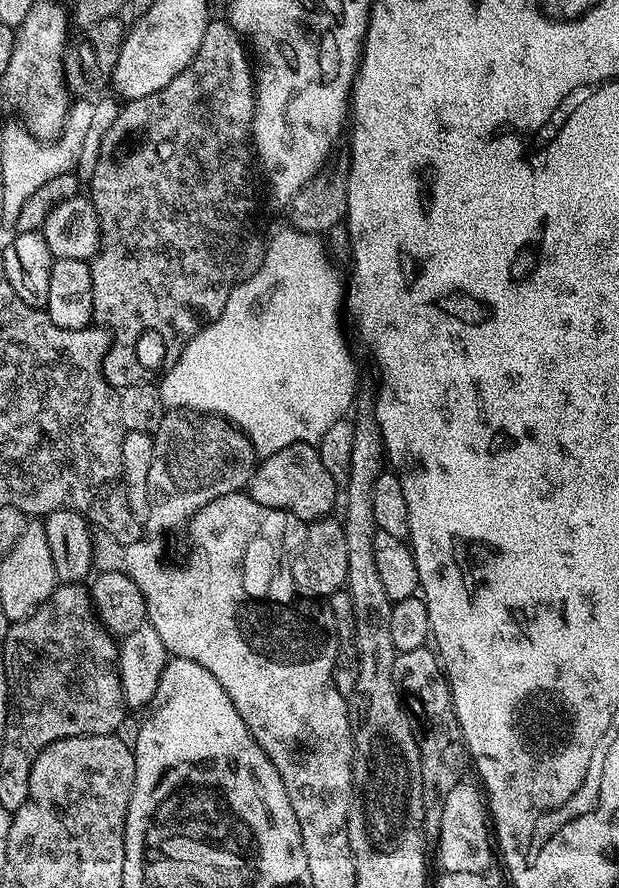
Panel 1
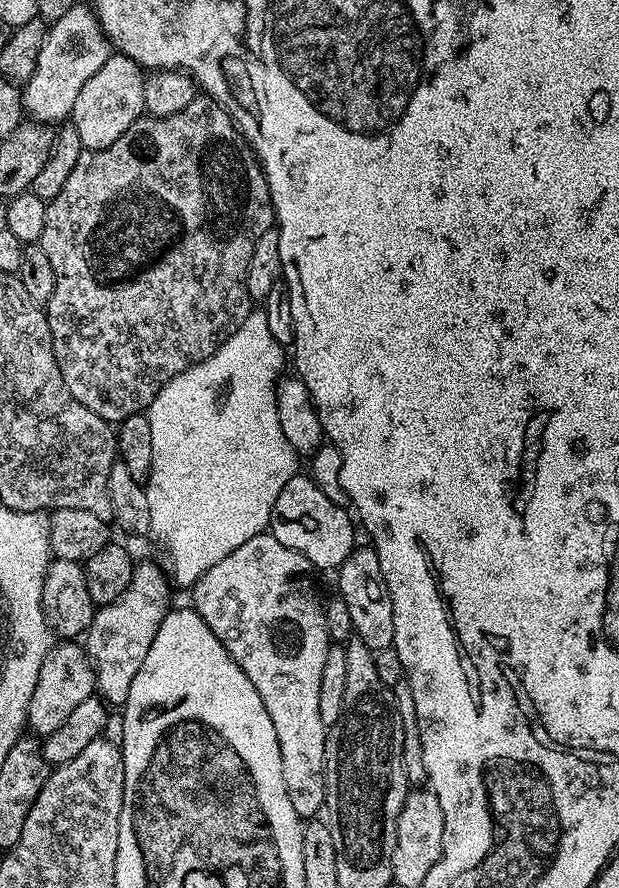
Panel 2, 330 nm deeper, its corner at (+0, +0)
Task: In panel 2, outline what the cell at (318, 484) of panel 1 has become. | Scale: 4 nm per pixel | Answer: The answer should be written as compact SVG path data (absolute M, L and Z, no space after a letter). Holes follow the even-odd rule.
M297 474L282 486L282 494L278 494L278 502L274 502L270 534L282 542L282 546L290 546L290 550L298 550L312 563L313 569L339 569L342 562L357 547L356 532L352 529L353 517L344 513L339 504L330 502L326 494L322 494L320 485L314 483L311 475Z

